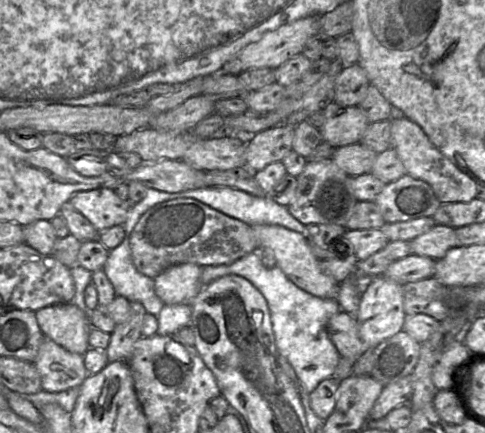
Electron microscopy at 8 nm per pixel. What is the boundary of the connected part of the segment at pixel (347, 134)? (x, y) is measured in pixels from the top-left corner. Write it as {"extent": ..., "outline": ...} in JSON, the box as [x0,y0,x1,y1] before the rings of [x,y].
{"extent":[318,102,370,148],"outline":[[[336,102],[324,110],[324,123],[318,130],[322,141],[334,148],[359,143],[370,123],[358,106],[344,106]]]}

